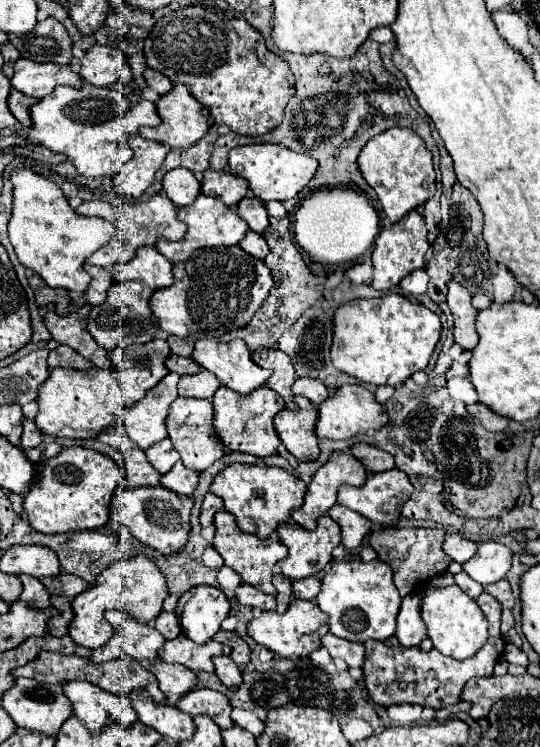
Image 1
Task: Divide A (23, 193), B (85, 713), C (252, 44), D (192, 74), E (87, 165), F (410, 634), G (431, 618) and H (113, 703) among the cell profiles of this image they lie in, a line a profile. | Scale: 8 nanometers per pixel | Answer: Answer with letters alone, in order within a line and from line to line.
A
B H
C D
E
F
G

